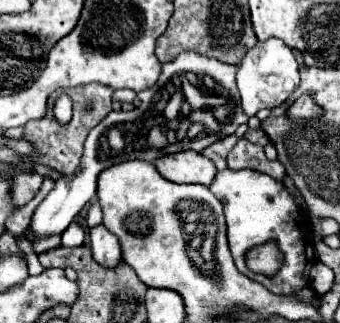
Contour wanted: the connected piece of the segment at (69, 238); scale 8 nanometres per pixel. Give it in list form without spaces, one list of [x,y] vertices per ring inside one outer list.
[[[71,224],[63,234],[61,234],[61,246],[63,248],[75,248],[75,246],[81,246],[85,240],[85,232],[81,226],[77,224]]]

